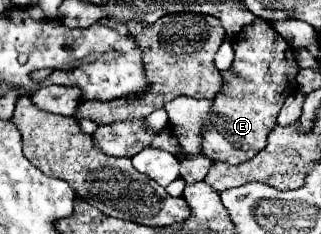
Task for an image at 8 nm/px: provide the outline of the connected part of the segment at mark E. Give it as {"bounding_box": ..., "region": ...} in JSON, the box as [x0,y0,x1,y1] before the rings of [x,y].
{"bounding_box":[205,20,299,164],"region":[[[255,20],[249,30],[239,34],[233,44],[235,60],[229,70],[223,72],[225,86],[213,100],[213,114],[205,122],[205,156],[211,160],[223,160],[241,164],[253,158],[267,144],[267,134],[277,126],[277,114],[285,98],[297,92],[295,74],[299,70],[293,48],[275,32],[265,20]]]}

